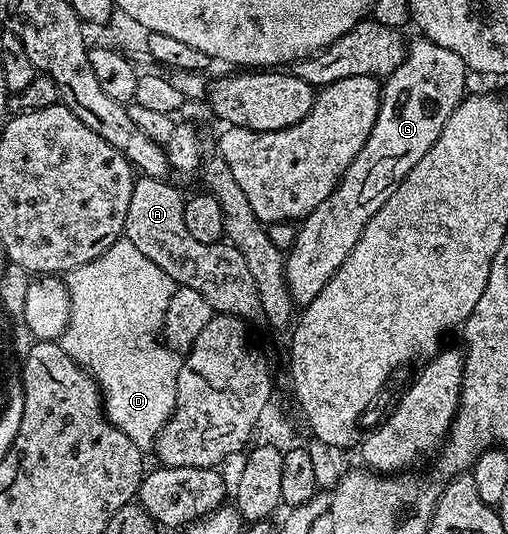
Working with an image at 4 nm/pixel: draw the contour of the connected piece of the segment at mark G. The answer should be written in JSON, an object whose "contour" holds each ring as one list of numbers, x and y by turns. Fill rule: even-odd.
{"contour":[[420,37,418,41,412,41,408,45,407,55,401,68,387,75,382,83,377,120,373,124,373,132,369,132,369,140,365,140,361,152,357,152,353,164,349,164,337,188,333,188,333,192,329,192,329,196,325,196,325,200,321,200,321,204,313,208,311,215,302,219,297,240,291,249,286,251,285,276,291,299,295,301,296,307,308,306,317,296,317,292,321,292,321,288,329,284,337,268,345,264,349,252,353,252,357,240,361,240,361,232,365,224,369,224,369,220,377,216,385,200,389,200,389,196,393,196,393,192,403,183,405,176,413,172,417,160,421,160,421,156,425,156,425,152,433,148,437,136,441,136,445,128,445,120,453,116,457,104,462,102,468,93,469,71,461,56,457,56,457,52,449,52,449,48,441,48,433,44,425,37]]}

